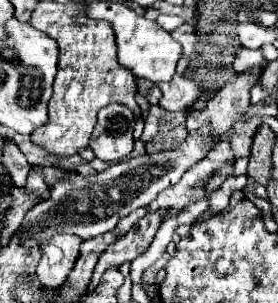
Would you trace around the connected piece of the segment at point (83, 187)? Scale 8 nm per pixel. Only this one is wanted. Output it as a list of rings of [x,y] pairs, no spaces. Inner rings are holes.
[[[205,125],[195,133],[189,133],[187,139],[171,151],[125,159],[95,177],[81,177],[79,173],[71,173],[69,179],[59,181],[51,189],[49,201],[41,201],[25,213],[25,223],[21,223],[21,227],[17,229],[21,245],[33,249],[39,243],[49,241],[55,233],[75,233],[81,239],[93,239],[97,235],[113,231],[121,217],[129,215],[137,207],[149,205],[163,189],[177,183],[185,171],[205,159],[211,147],[213,127]]]

